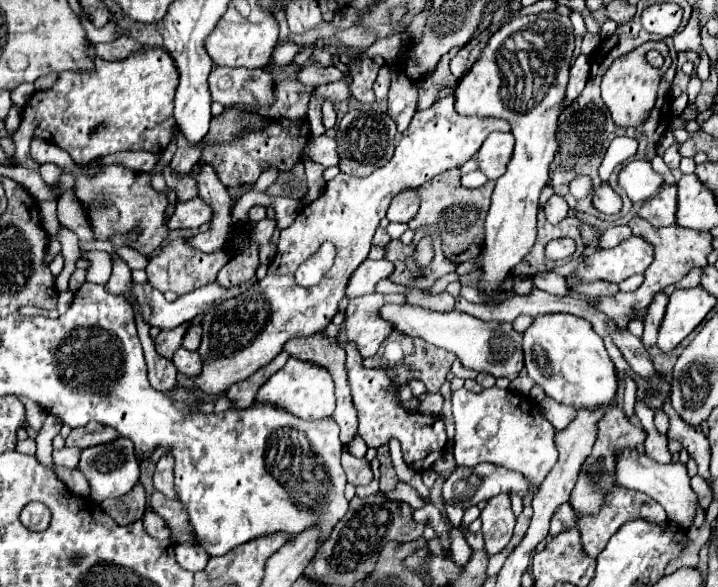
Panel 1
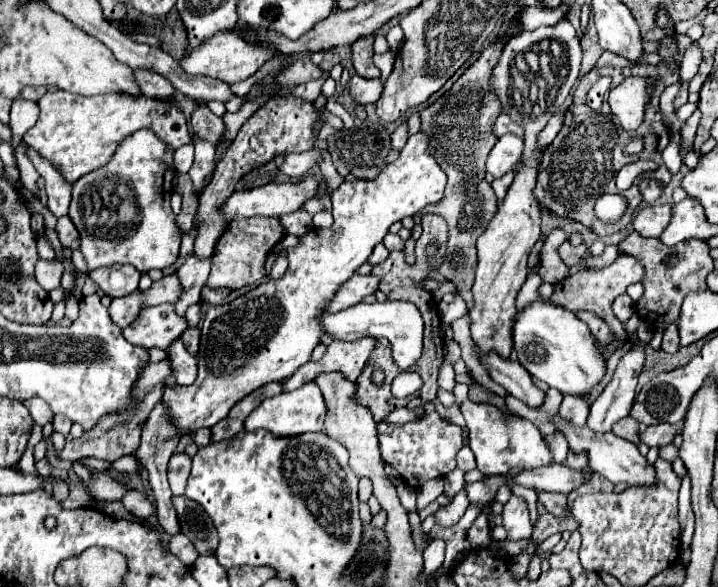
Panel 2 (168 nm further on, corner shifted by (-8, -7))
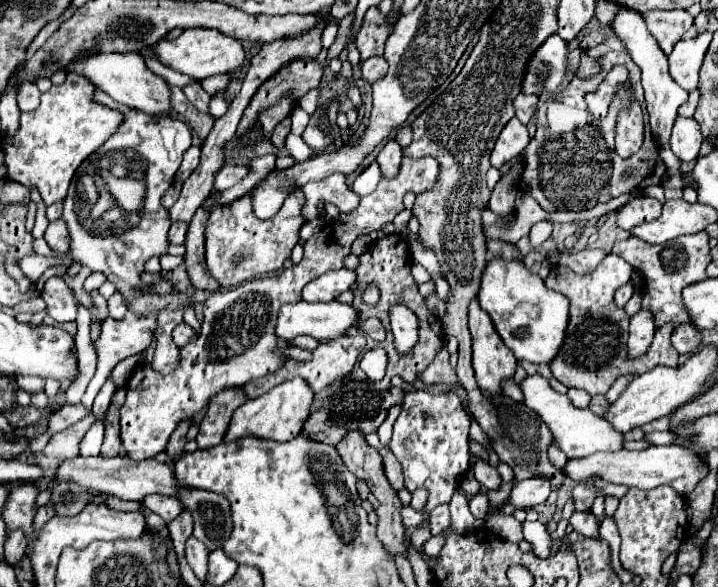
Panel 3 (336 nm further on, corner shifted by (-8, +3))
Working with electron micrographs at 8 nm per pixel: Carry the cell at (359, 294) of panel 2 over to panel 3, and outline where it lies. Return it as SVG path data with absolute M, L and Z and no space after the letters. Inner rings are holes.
M340 269L326 273L324 277L318 277L310 281L302 289L302 299L304 301L334 301L340 293L348 291L356 283L356 273L352 269Z

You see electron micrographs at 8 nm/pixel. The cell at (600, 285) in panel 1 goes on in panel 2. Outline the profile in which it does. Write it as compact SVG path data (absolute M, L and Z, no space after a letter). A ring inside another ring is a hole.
M624 293L624 295L620 295L616 301L614 301L614 315L622 321L622 325L626 325L626 321L634 315L634 303L632 303L632 299Z

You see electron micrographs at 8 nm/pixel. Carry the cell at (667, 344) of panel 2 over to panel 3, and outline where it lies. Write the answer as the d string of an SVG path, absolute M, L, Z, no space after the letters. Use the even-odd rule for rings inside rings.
M684 323L684 325L678 325L672 333L672 345L678 353L684 353L684 355L690 355L698 349L700 345L700 333L698 329L694 329L690 323Z

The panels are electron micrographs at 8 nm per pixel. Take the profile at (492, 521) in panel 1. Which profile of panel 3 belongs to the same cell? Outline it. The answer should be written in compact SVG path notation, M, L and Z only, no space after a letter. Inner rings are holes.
M534 477L534 479L526 479L526 481L518 481L510 493L510 505L514 509L526 509L526 507L534 507L538 503L544 503L550 495L550 485L548 481Z

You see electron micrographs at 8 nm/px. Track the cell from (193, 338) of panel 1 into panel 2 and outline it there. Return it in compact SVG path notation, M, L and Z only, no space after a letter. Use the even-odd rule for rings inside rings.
M198 327L188 329L180 339L182 339L184 347L188 349L188 353L192 353L192 355L198 353L198 341L200 341L200 329L198 329Z

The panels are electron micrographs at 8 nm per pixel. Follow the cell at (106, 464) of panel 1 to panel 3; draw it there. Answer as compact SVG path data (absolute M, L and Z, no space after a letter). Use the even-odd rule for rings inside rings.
M158 493L144 497L142 499L142 507L154 511L164 521L172 521L172 517L178 517L180 509L184 509L182 503L176 497L164 497L164 495L158 495Z

